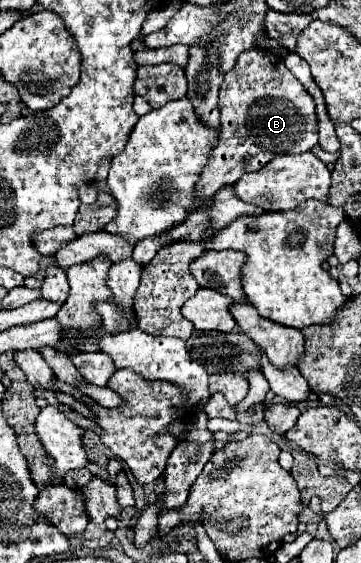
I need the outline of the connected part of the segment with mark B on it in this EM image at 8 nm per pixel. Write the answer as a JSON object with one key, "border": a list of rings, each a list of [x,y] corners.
{"border":[[[265,48],[245,50],[237,58],[235,66],[225,74],[225,80],[219,90],[219,110],[221,110],[221,140],[219,146],[213,150],[213,156],[197,184],[197,194],[201,200],[215,196],[215,192],[221,186],[235,184],[243,174],[261,170],[269,160],[273,160],[279,154],[303,154],[309,152],[319,142],[313,98],[305,92],[299,80],[285,68],[283,58],[273,56]]]}

